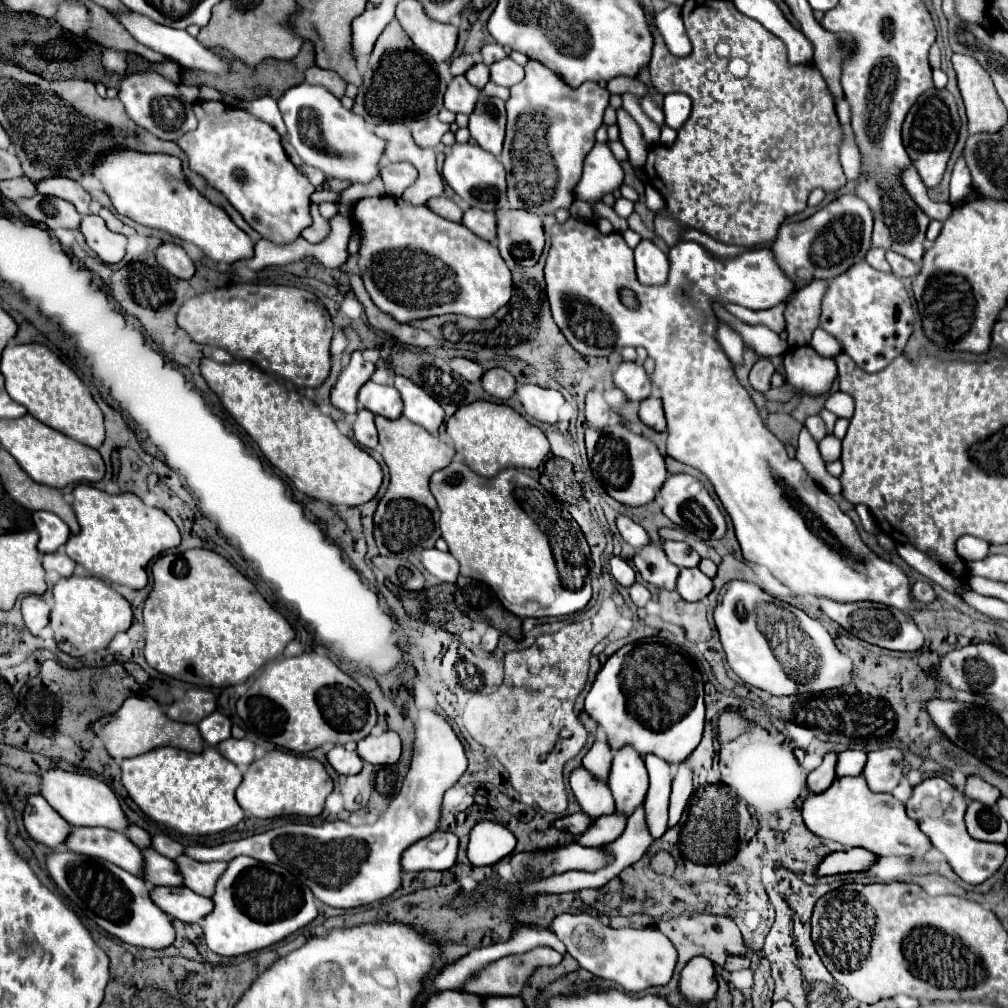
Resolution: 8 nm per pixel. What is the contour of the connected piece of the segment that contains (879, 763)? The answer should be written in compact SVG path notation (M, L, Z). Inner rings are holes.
M878 749L868 753L868 761L862 769L862 777L868 787L876 793L890 793L902 777L902 751L900 749Z

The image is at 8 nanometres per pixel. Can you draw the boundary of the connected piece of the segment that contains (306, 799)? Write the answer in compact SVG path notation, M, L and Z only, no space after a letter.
M270 751L262 759L256 759L248 771L240 787L236 789L236 801L244 809L246 817L272 819L280 815L304 815L314 817L324 809L324 801L332 791L332 779L326 773L324 765L310 757L296 757L284 751Z

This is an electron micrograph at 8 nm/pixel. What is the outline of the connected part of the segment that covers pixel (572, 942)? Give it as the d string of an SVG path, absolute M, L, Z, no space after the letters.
M558 915L552 921L552 931L566 945L566 951L580 963L582 969L596 977L610 979L622 985L628 993L644 991L652 985L666 985L672 979L678 953L672 941L656 929L612 929L590 915Z

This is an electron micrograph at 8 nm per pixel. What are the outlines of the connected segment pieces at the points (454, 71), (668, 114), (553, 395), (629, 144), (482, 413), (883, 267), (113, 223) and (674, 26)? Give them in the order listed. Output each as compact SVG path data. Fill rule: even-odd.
M460 55L460 57L452 59L452 63L450 63L450 75L452 77L464 75L472 65L474 65L474 57L472 55Z
M674 93L674 95L666 95L664 97L664 123L678 131L684 121L690 117L690 99L682 93Z
M524 383L524 385L516 387L516 397L520 399L522 407L526 409L526 413L532 419L544 421L544 423L558 421L558 411L564 403L562 393L558 393L554 389L532 385L532 383Z
M618 109L618 127L620 127L620 141L628 151L628 161L632 163L634 169L642 169L648 155L648 143L644 141L640 127L624 109Z
M476 401L472 405L464 405L446 421L446 429L466 465L484 477L492 477L504 467L538 469L550 453L550 443L542 429L530 425L520 413L504 403Z
M870 249L868 255L866 255L866 261L868 261L868 265L872 265L874 269L880 269L884 273L892 271L890 265L888 265L888 261L884 259L884 249Z
M100 209L100 213L98 213L104 221L106 221L106 225L108 225L108 229L110 231L114 231L114 233L120 233L120 235L126 235L126 237L130 237L130 235L134 235L136 231L132 229L132 227L128 227L128 225L124 225L116 215L112 215L108 209Z
M668 5L664 11L660 11L656 15L656 25L668 45L668 49L677 57L686 57L692 51L692 45L686 37L684 25L682 25L682 17L680 17L680 7L676 5ZM686 41L686 47L684 43Z

